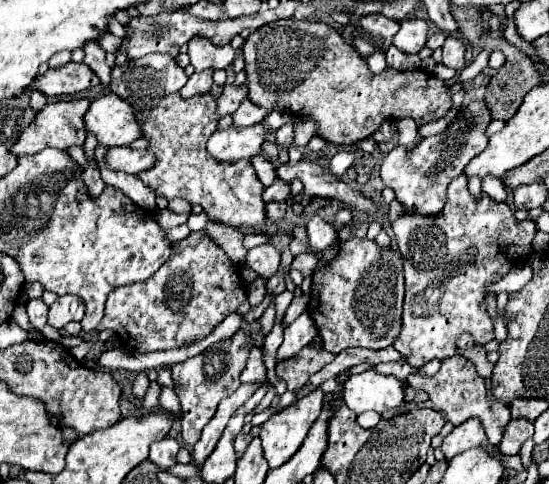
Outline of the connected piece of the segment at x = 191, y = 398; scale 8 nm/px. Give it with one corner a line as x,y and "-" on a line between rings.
239,328
233,336
225,338
219,342
217,350
207,348
203,354
197,354
195,358
189,358
185,362
173,364
171,366
171,376
175,380
175,392
181,400
183,406
183,444
185,446
195,446
195,442
201,436
203,426
213,418
217,404
227,398
229,394
233,394
233,390
237,390
239,386
239,376
247,364
249,352
253,348
253,338
249,332
245,332
243,328

